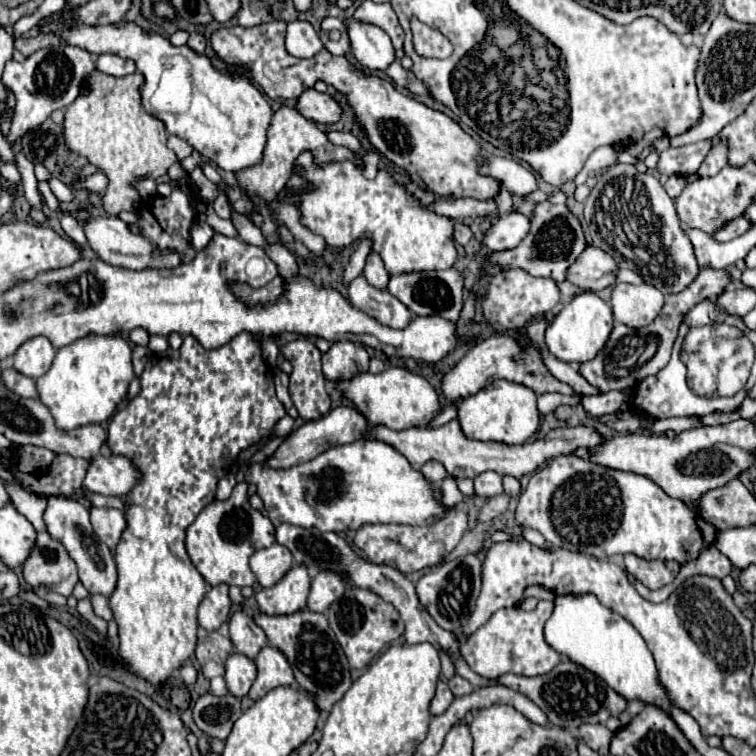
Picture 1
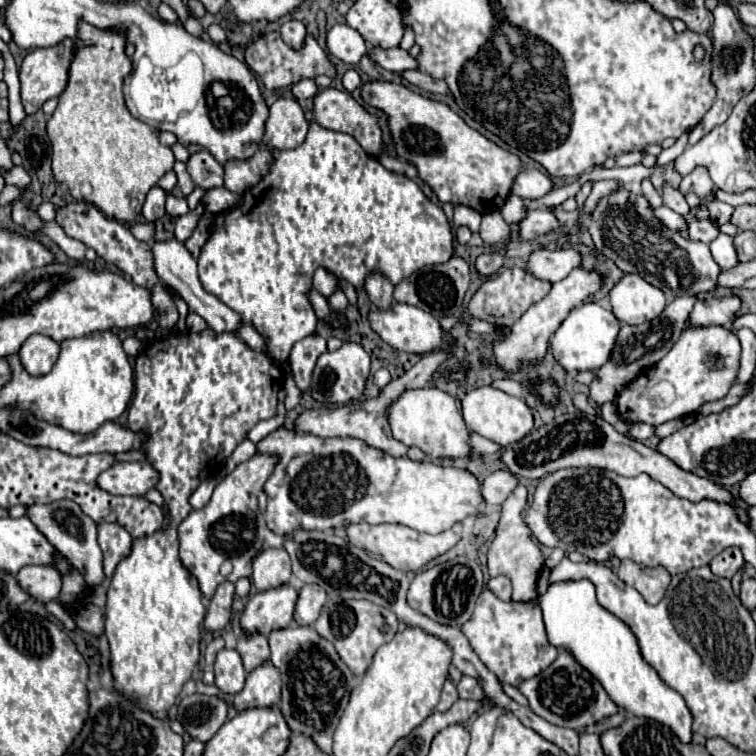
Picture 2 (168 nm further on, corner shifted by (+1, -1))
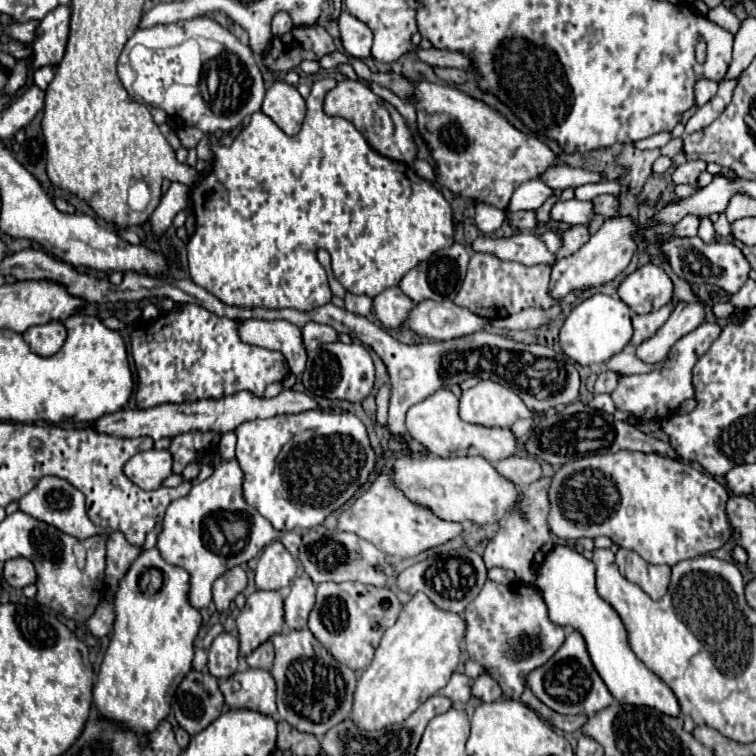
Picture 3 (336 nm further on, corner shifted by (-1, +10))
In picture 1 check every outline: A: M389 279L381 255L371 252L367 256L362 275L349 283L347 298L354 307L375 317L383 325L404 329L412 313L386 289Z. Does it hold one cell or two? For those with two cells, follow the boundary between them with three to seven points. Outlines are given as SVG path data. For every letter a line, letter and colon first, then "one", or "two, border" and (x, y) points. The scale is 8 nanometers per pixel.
A: two, border (362, 273), (374, 286), (385, 289)

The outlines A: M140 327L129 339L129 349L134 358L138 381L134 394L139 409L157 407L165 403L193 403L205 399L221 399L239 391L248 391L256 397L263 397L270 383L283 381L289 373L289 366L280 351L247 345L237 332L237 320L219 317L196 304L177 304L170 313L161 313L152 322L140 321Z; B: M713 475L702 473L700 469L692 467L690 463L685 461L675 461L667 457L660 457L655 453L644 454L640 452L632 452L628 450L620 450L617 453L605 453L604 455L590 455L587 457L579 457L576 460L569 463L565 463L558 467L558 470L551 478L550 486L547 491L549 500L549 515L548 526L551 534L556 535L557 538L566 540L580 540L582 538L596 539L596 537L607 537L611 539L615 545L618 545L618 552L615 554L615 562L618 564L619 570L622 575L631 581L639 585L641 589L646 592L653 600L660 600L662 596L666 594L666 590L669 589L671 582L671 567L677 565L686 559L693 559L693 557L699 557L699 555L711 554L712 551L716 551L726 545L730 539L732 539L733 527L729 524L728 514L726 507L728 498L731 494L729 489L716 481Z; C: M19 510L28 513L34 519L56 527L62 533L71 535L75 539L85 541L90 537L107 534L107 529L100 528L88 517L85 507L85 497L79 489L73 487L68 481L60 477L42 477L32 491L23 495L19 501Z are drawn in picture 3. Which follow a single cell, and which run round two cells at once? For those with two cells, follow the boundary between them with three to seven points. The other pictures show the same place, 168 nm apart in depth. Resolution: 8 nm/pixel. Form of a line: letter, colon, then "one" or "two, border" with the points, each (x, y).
A: one
B: two, border (619, 548), (630, 548), (647, 562), (663, 563), (670, 567)
C: one

